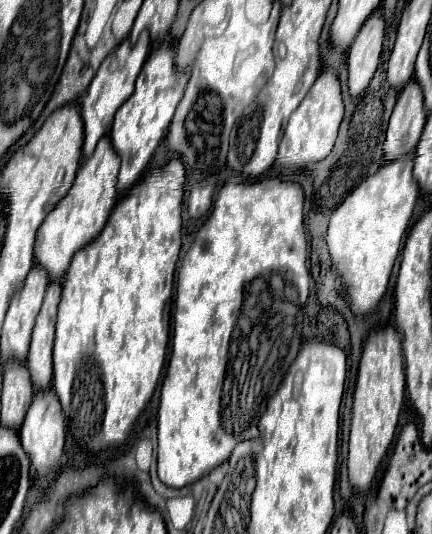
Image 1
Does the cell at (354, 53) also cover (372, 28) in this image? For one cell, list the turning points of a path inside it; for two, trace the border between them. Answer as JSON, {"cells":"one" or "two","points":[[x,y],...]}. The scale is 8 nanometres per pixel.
{"cells":"one","points":[[367,40]]}

